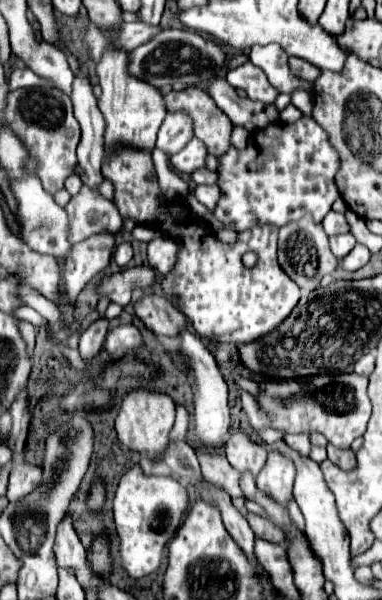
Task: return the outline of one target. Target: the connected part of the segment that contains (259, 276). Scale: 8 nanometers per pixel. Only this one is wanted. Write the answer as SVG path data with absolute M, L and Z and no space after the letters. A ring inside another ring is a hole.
M117 146L103 160L101 174L113 182L113 202L123 220L153 226L179 246L175 268L159 280L159 286L165 296L177 298L177 308L189 318L199 336L227 344L257 340L257 336L265 336L265 332L277 328L297 306L301 288L277 262L277 226L265 224L239 232L233 244L217 240L209 224L191 212L183 200L171 200L161 192L151 152L145 150ZM245 252L257 252L259 262L253 268L243 266L241 258Z

